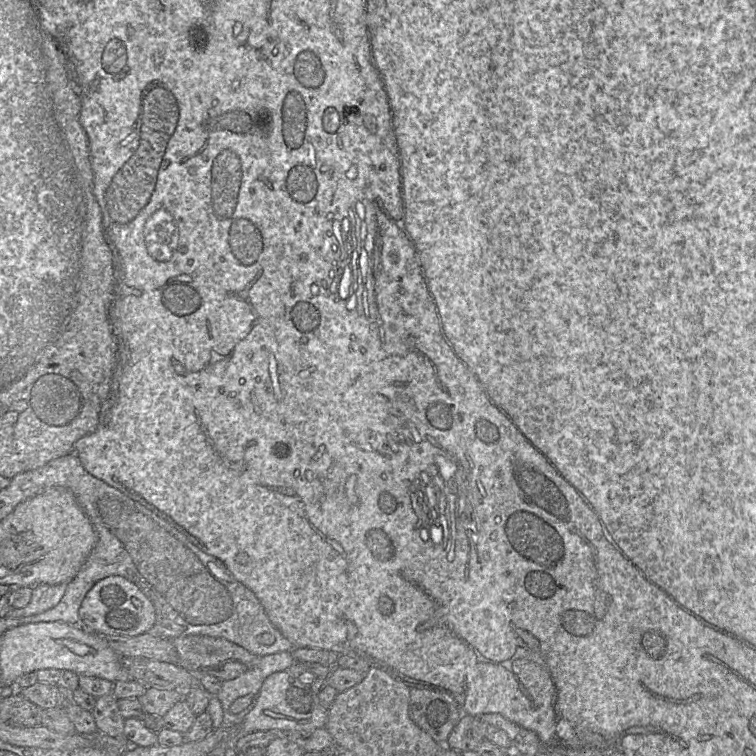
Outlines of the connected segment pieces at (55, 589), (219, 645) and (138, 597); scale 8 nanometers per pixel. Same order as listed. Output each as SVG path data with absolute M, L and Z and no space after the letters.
M67 583L58 585L41 584L32 587L29 604L21 609L11 608L6 617L23 618L41 614L55 607L62 599Z
M208 635L177 637L172 639L172 644L178 653L177 665L193 674L209 674L221 681L238 677L250 669L259 658L233 642Z
M111 575L95 583L85 595L79 609L80 625L102 636L136 636L148 632L156 614L148 597L131 581Z

